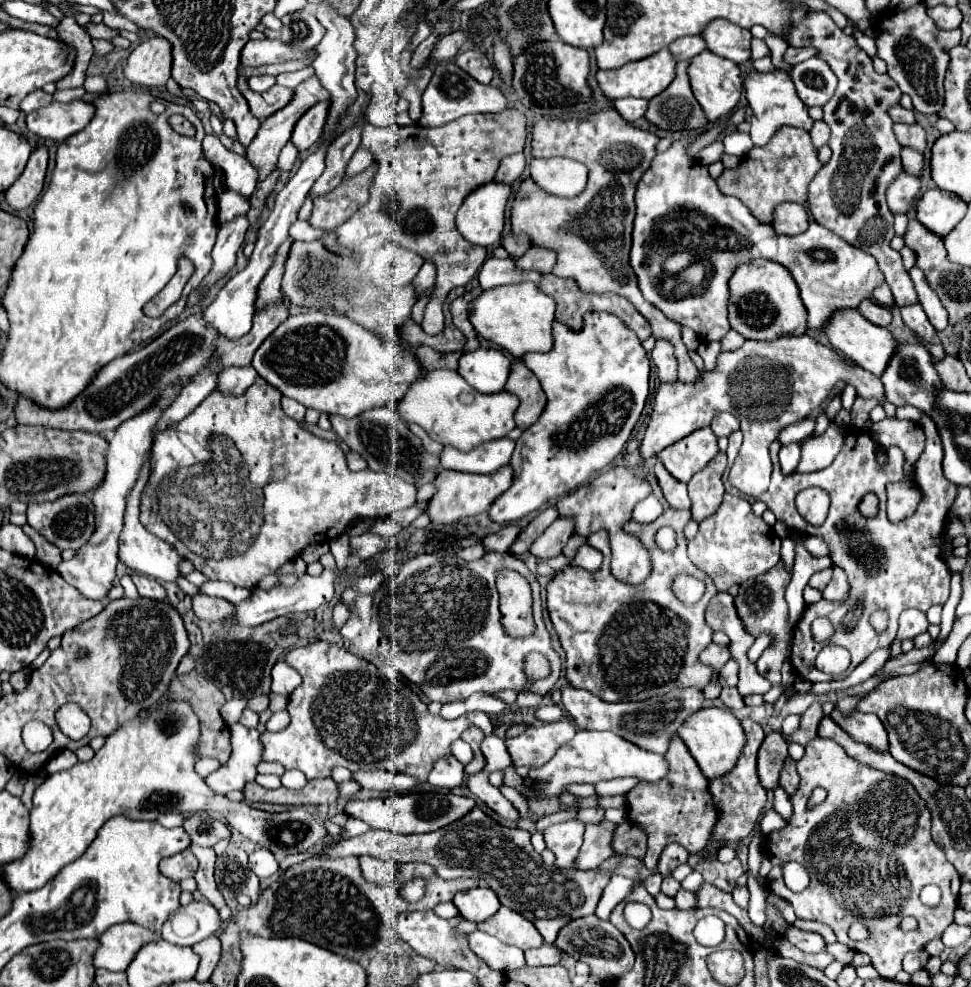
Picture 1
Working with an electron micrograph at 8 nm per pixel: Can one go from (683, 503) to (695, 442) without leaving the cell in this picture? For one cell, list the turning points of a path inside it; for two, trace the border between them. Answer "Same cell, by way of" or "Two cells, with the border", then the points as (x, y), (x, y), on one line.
Two cells, with the border (657, 460), (660, 460), (664, 464), (664, 467), (668, 470), (668, 473), (672, 475), (672, 477), (675, 477), (678, 481), (687, 484)

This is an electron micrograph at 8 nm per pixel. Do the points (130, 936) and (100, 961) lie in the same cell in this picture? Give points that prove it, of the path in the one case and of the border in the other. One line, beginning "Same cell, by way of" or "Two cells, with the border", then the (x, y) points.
Same cell, by way of (123, 956)

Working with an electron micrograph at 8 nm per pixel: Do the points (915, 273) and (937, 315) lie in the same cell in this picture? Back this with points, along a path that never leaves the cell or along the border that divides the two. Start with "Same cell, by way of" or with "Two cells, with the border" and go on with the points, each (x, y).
Same cell, by way of (927, 294)

